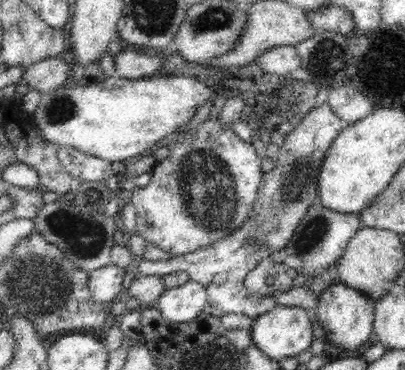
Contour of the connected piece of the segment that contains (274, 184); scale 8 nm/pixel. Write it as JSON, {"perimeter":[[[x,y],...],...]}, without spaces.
{"perimeter":[[[328,103],[319,106],[319,108],[313,108],[291,132],[288,132],[285,142],[279,145],[280,155],[274,161],[275,168],[271,172],[264,174],[253,213],[243,226],[233,230],[229,236],[217,240],[215,244],[209,244],[207,248],[199,248],[195,252],[189,252],[189,254],[172,256],[162,261],[148,261],[142,258],[138,268],[134,269],[136,273],[161,277],[172,274],[172,272],[184,272],[189,275],[190,281],[199,282],[207,290],[208,303],[212,306],[211,314],[217,318],[221,318],[226,314],[243,313],[256,319],[258,316],[269,312],[269,310],[273,310],[277,306],[274,293],[259,298],[252,296],[244,286],[246,275],[251,270],[254,270],[263,258],[267,258],[270,254],[279,252],[287,246],[303,216],[307,214],[311,206],[316,204],[319,170],[323,166],[323,160],[325,160],[325,156],[327,156],[329,148],[331,148],[331,143],[337,139],[337,135],[347,126],[349,124],[343,122],[342,118],[339,118],[331,110]]]}

